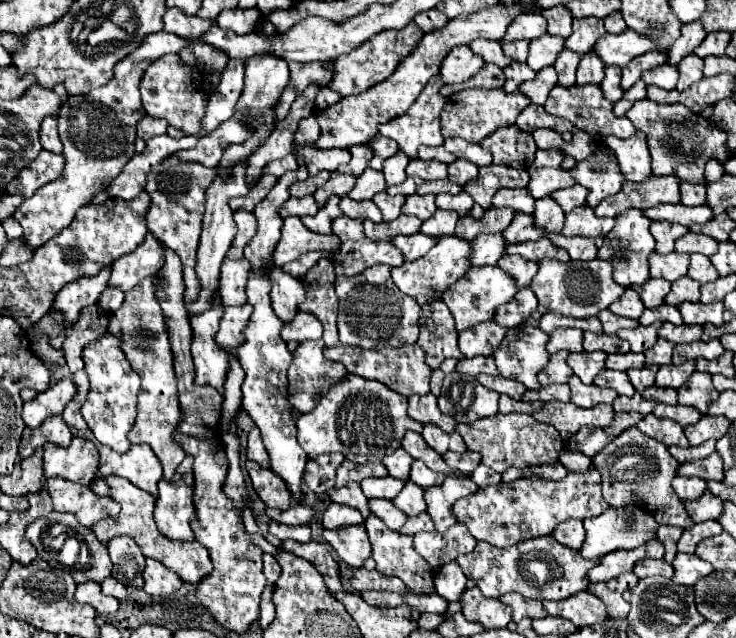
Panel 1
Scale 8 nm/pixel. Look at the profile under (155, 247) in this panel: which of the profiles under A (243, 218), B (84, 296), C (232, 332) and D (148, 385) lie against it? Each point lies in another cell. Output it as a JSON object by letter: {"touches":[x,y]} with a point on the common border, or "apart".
{"A":"apart","B":{"touches":[110,274]},"C":"apart","D":{"touches":[140,281]}}

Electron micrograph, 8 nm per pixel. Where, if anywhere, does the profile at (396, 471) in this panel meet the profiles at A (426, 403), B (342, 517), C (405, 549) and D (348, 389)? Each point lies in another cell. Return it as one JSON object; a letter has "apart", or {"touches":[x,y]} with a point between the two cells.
{"A":"apart","B":"apart","C":"apart","D":{"touches":[390,453]}}

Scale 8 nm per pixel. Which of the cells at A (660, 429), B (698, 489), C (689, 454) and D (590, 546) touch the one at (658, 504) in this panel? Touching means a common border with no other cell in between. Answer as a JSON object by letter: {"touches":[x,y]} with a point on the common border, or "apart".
{"A":{"touches":[651,437]},"B":{"touches":[675,492]},"C":{"touches":[672,455]},"D":{"touches":[641,507]}}

